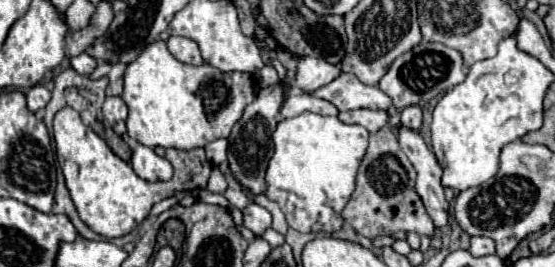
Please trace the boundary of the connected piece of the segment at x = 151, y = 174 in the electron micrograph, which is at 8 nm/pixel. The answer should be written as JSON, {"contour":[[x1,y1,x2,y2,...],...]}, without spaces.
{"contour":[[138,145,134,149,130,165,136,175,146,181,168,181,172,177,172,165,166,159,158,157,154,149,146,145]]}

